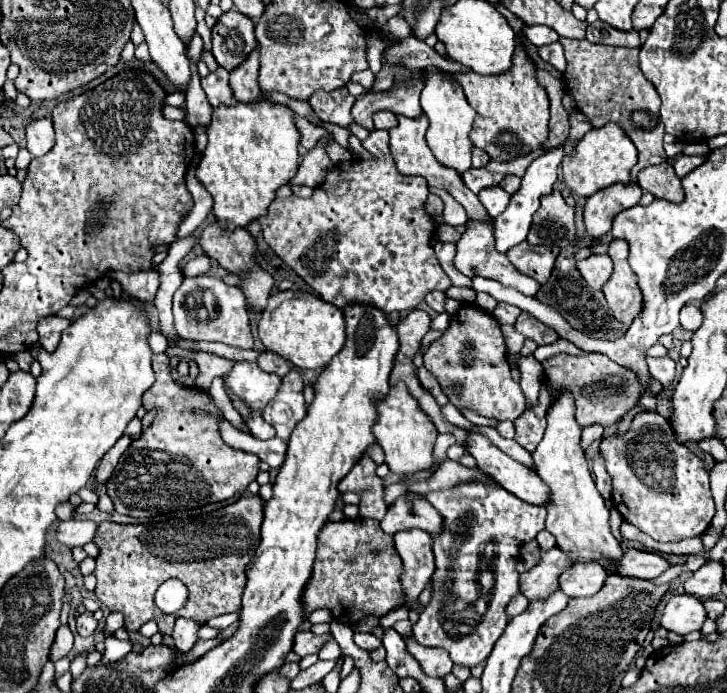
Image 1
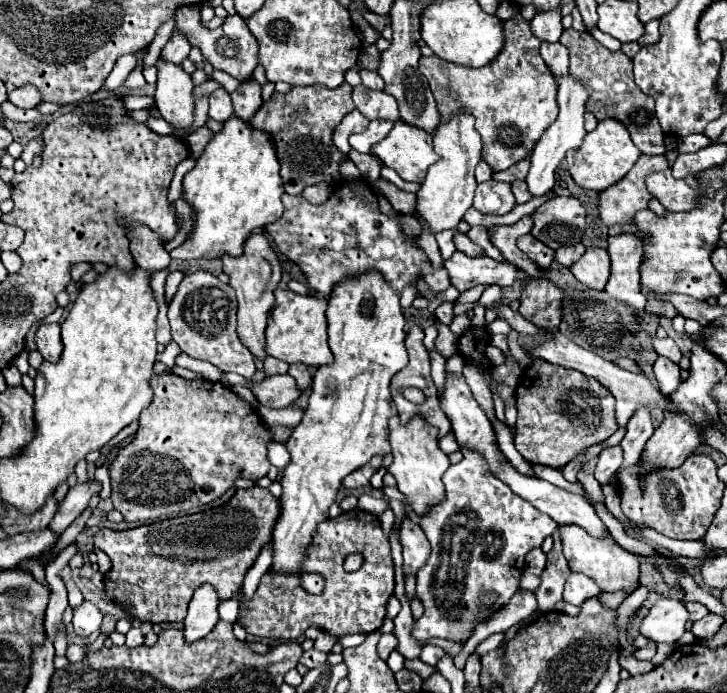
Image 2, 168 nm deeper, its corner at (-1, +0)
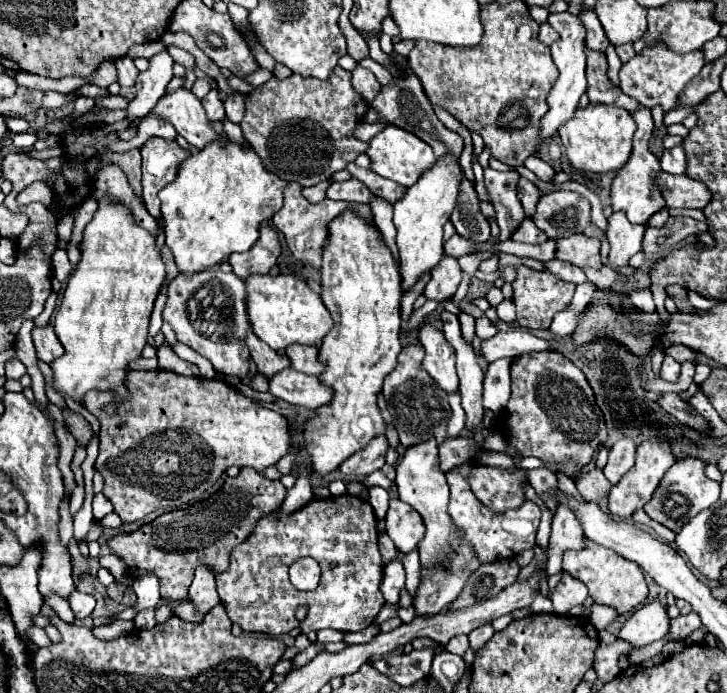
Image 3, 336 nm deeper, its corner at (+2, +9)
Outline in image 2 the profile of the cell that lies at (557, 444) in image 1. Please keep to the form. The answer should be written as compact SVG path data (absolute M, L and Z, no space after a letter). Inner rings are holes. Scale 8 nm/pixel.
M558 525L558 531L564 545L564 557L568 559L572 571L580 571L592 577L602 591L632 591L638 585L638 557L618 545L612 535L592 537L586 529L580 529L578 525Z

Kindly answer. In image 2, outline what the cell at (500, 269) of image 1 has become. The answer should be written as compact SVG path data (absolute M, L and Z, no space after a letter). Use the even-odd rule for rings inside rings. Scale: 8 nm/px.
M456 251L448 261L444 261L450 281L456 289L466 291L476 285L500 285L508 287L518 279L520 269L510 261L496 261L488 255L470 257L462 251Z

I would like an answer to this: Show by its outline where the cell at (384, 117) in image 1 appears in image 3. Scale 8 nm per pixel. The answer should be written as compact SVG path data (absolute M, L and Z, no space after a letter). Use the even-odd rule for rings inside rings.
M359 64L351 70L351 84L353 84L353 88L355 88L367 102L371 102L373 96L377 96L377 92L381 90L381 86L379 86L377 78L373 76L373 72L361 68Z

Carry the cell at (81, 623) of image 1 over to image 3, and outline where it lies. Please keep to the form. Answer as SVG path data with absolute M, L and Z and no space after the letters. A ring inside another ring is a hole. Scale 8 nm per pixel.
M73 592L73 596L69 596L69 606L75 614L75 618L87 618L91 616L93 608L95 608L95 598L89 596L89 594L83 594L83 592Z

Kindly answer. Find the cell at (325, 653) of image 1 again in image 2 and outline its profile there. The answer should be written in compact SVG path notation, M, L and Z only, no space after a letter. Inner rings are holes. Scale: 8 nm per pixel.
M326 631L324 633L320 633L320 637L316 639L316 645L314 645L314 649L318 649L318 651L322 651L322 653L330 653L332 651L332 647L336 645L336 637L332 637L332 635L328 635Z

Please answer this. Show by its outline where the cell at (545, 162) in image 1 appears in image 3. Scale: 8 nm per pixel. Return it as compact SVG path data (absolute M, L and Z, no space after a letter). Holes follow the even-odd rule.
M569 12L551 14L547 18L547 22L559 30L559 40L555 44L551 44L551 54L553 54L555 66L559 68L559 78L555 80L555 84L547 96L549 112L541 118L539 144L549 140L557 132L557 128L573 116L573 112L577 110L579 98L585 94L585 88L587 88L587 80L585 80L585 26L583 26L583 22L579 20L579 16L573 16Z

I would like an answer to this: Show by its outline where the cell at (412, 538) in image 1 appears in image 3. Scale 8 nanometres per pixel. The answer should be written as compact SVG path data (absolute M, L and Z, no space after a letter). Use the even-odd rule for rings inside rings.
M399 498L391 500L385 522L387 522L387 536L401 552L415 550L421 536L425 534L421 516L417 516L417 512L413 512L413 508L409 508L409 504L401 502Z

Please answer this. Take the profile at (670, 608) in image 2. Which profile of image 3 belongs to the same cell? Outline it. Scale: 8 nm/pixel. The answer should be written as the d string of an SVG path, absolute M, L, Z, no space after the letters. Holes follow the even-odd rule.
M651 602L643 604L637 612L633 612L627 618L617 638L629 642L633 648L643 648L655 640L665 638L667 630L669 630L667 608L659 602Z

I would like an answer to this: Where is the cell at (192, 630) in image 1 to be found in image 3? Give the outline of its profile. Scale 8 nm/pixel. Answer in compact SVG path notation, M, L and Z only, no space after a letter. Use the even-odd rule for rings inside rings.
M199 564L195 568L195 578L189 586L189 600L201 614L207 614L221 602L215 590L215 574L211 568L205 568L205 564Z

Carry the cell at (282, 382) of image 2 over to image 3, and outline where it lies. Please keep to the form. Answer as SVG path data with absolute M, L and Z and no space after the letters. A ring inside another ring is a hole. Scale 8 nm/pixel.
M287 368L273 376L269 382L269 392L279 400L309 410L317 410L329 404L329 400L333 398L333 390L327 384L323 384L317 376L301 374L293 368Z

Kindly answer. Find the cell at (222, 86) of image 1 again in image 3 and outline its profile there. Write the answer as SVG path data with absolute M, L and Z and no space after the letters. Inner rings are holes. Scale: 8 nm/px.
M211 90L211 92L201 100L201 104L203 104L203 108L205 108L205 112L207 112L207 118L209 118L211 122L215 122L215 120L223 120L223 118L225 118L223 102L219 100L217 90Z

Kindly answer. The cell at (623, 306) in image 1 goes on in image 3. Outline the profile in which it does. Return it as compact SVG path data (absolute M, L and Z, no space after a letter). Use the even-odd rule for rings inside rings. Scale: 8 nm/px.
M613 212L607 218L607 230L605 236L611 244L609 260L617 266L627 266L629 258L641 250L645 226L631 224L625 216L625 212Z

